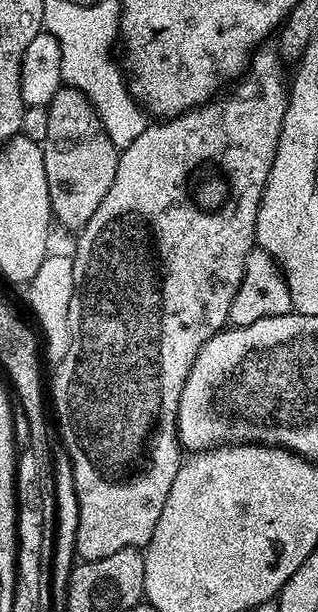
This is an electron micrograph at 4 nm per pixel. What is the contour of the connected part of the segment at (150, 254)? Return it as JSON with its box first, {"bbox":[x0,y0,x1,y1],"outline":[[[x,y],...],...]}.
{"bbox":[53,44,291,561],"outline":[[[262,44],[260,48],[252,54],[247,72],[232,86],[229,94],[218,95],[196,109],[188,109],[186,113],[180,113],[178,117],[158,120],[156,123],[146,124],[144,131],[139,135],[139,139],[132,141],[130,145],[124,146],[120,150],[118,159],[118,170],[115,171],[114,183],[111,189],[104,195],[99,207],[91,215],[91,219],[85,227],[80,230],[81,238],[77,241],[77,253],[72,254],[73,259],[73,283],[74,293],[71,295],[69,309],[70,327],[70,346],[63,359],[55,365],[57,374],[53,377],[53,409],[57,412],[57,425],[61,428],[61,437],[65,440],[65,449],[69,452],[69,461],[73,464],[73,489],[77,492],[77,553],[81,561],[94,561],[95,559],[107,559],[107,555],[115,555],[115,551],[124,549],[135,549],[149,544],[149,540],[155,535],[155,523],[159,523],[159,515],[163,515],[163,503],[167,503],[167,495],[171,491],[171,483],[175,483],[175,475],[181,470],[183,464],[183,450],[180,441],[177,439],[177,412],[179,411],[179,399],[183,391],[183,383],[191,371],[193,361],[197,357],[197,352],[211,339],[216,333],[229,325],[229,312],[231,311],[231,299],[235,299],[235,291],[239,291],[239,283],[243,279],[243,267],[247,263],[247,255],[254,249],[257,239],[257,222],[259,220],[257,212],[261,206],[261,196],[265,190],[265,184],[269,178],[271,167],[277,164],[277,140],[283,131],[285,120],[285,110],[290,108],[291,97],[287,92],[287,77],[285,81],[286,62],[282,61],[280,53],[272,44]]]}

